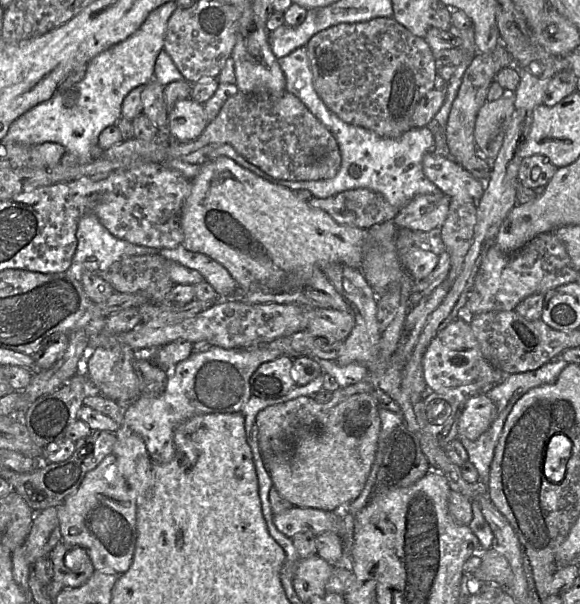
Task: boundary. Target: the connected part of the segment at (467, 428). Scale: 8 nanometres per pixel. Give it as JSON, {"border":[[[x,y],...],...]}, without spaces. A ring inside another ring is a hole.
{"border":[[[487,395],[471,397],[458,419],[458,434],[472,441],[477,440],[488,430],[496,414],[496,405]]]}

